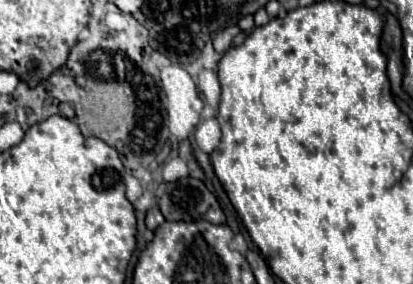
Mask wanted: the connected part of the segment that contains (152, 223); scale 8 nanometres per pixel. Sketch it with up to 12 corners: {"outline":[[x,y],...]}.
{"outline":[[158,209],[148,211],[145,223],[155,231],[165,218]]}

